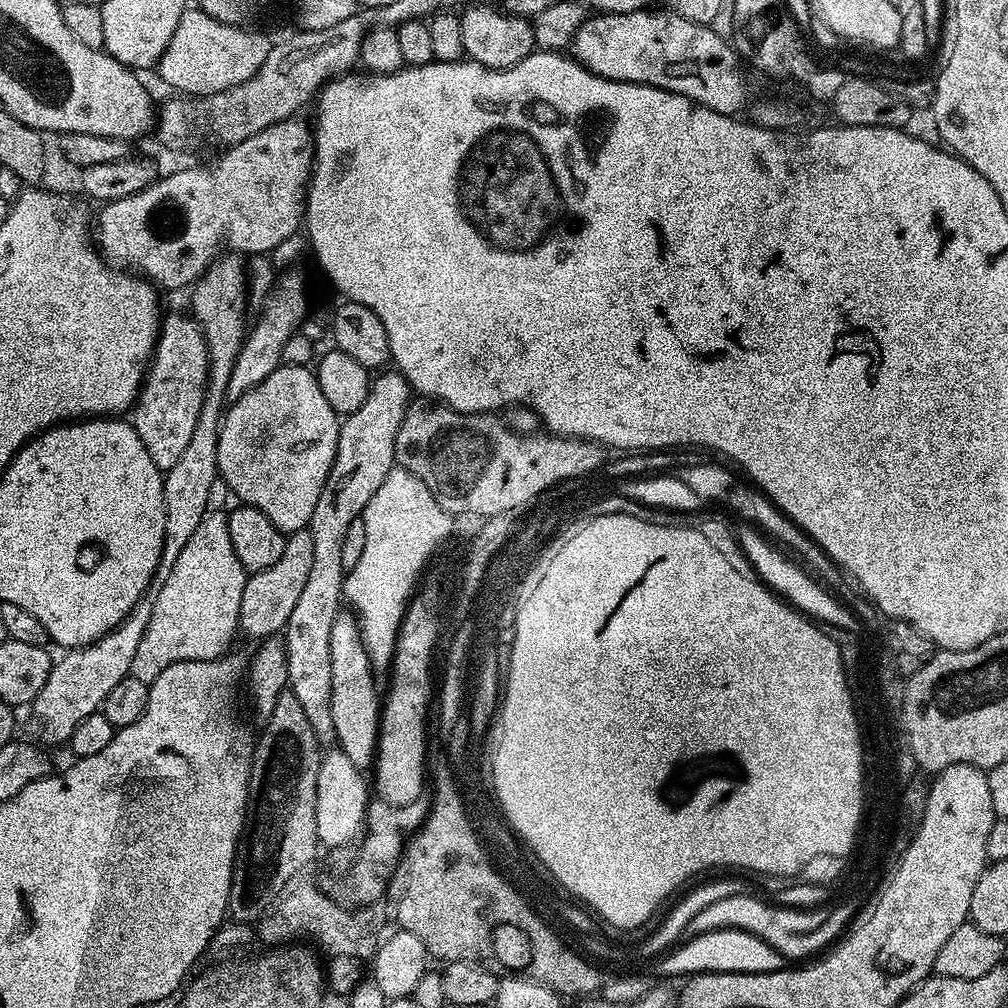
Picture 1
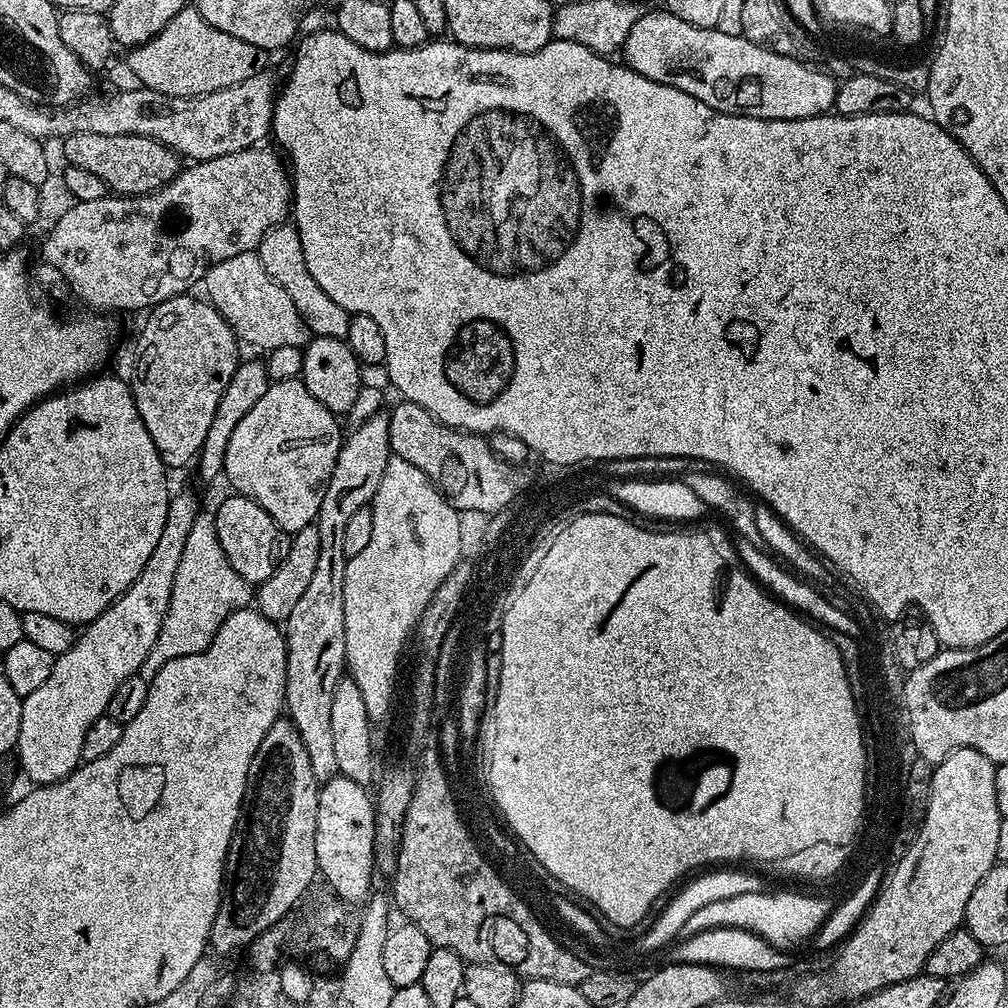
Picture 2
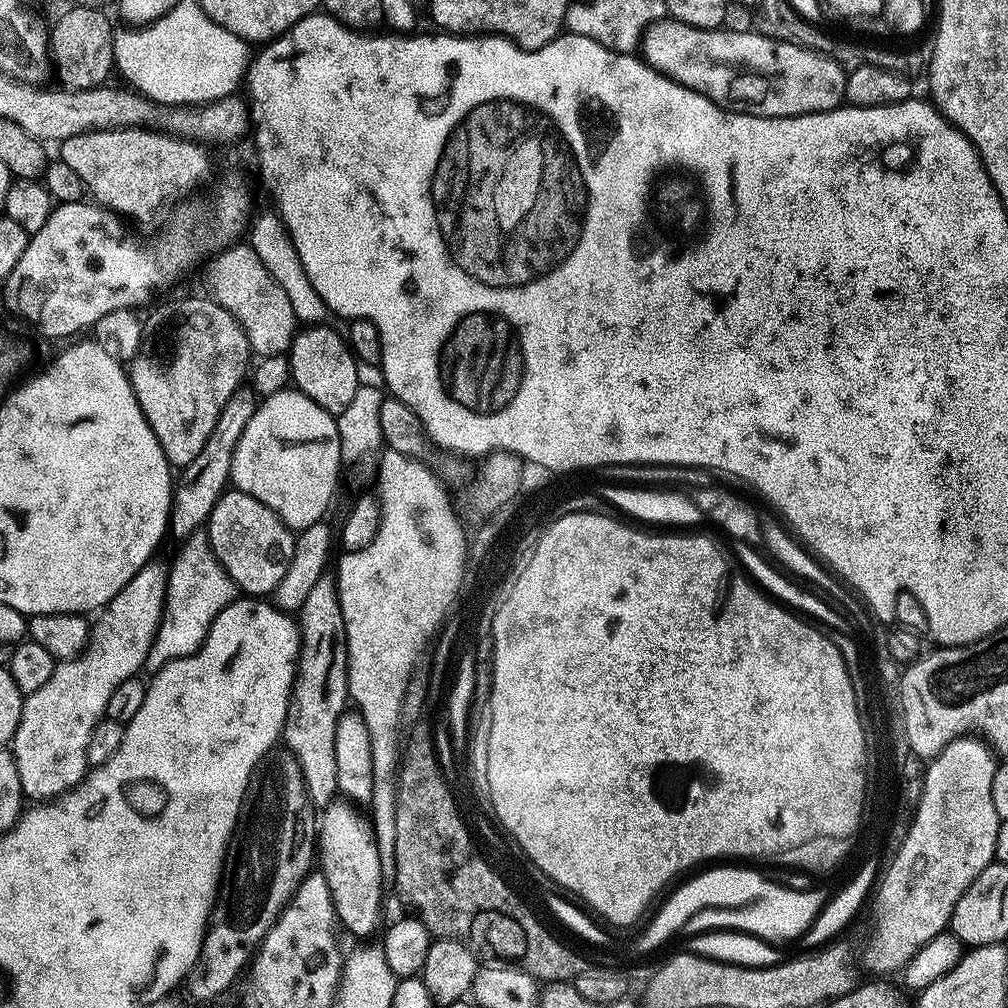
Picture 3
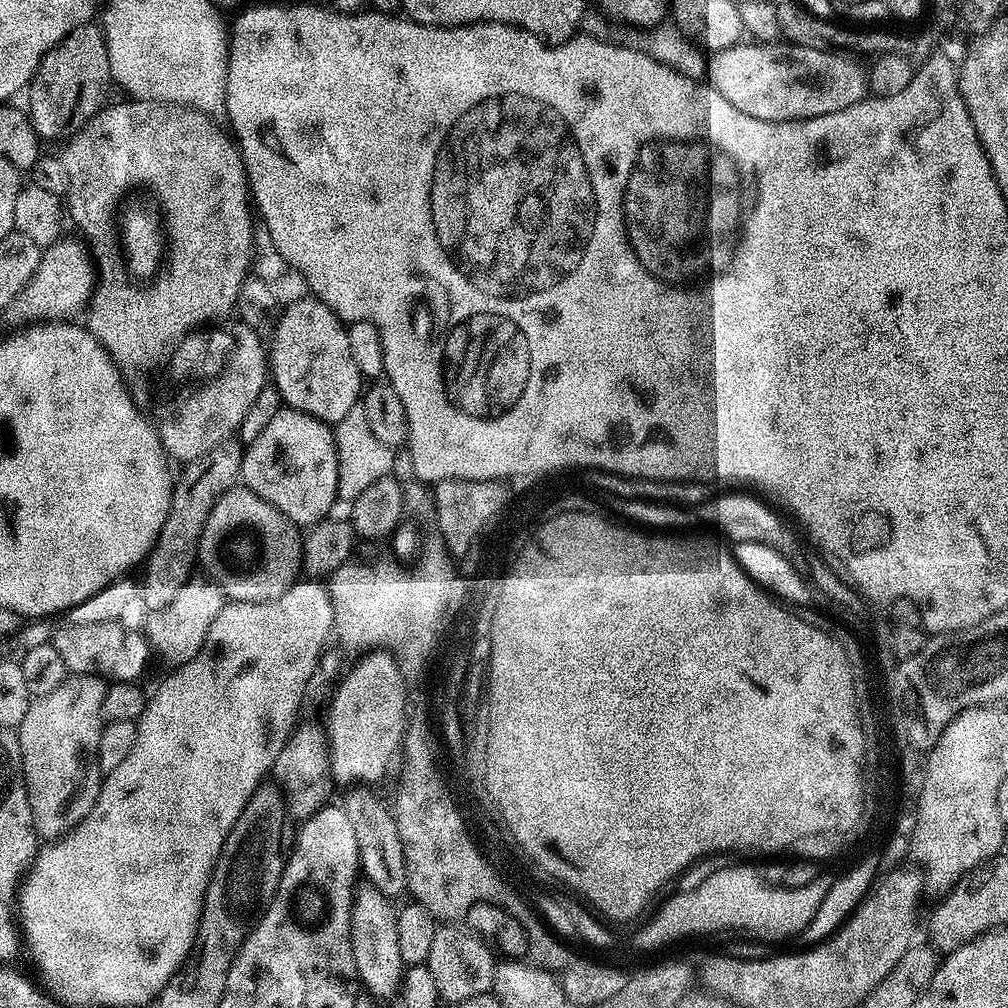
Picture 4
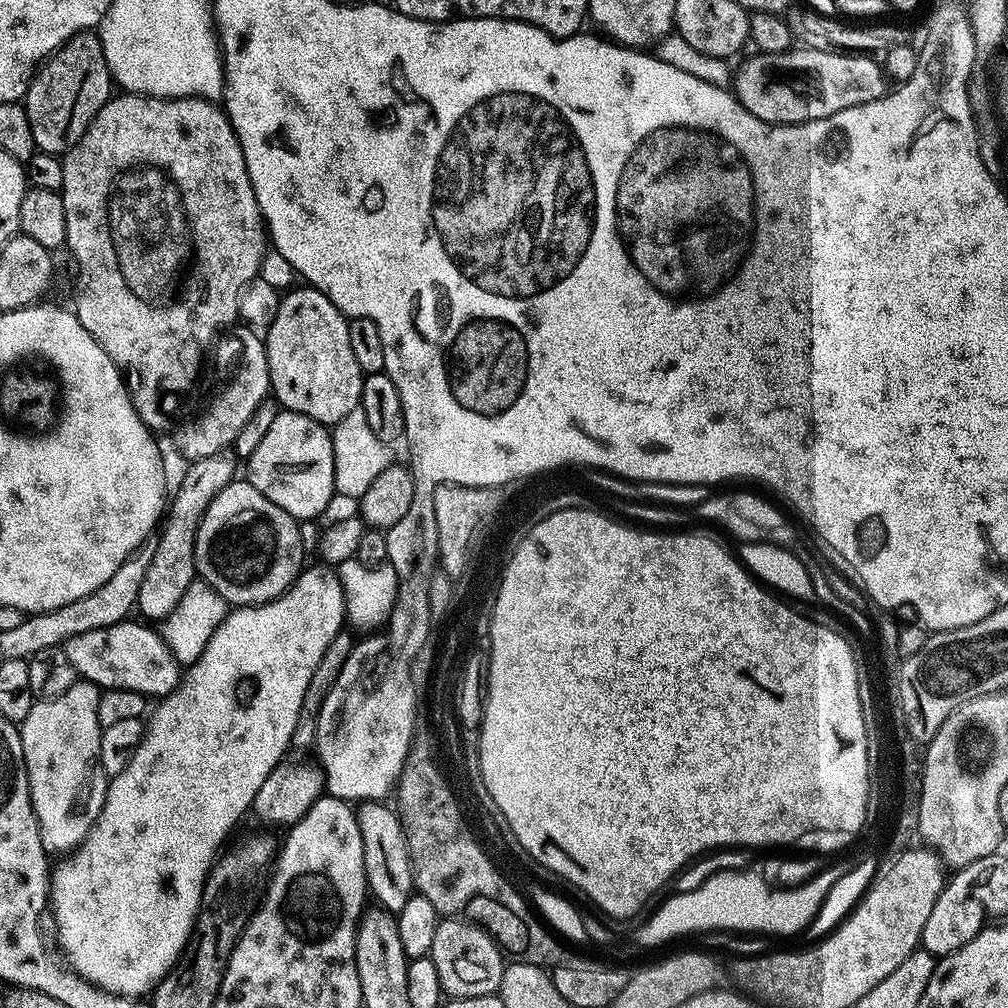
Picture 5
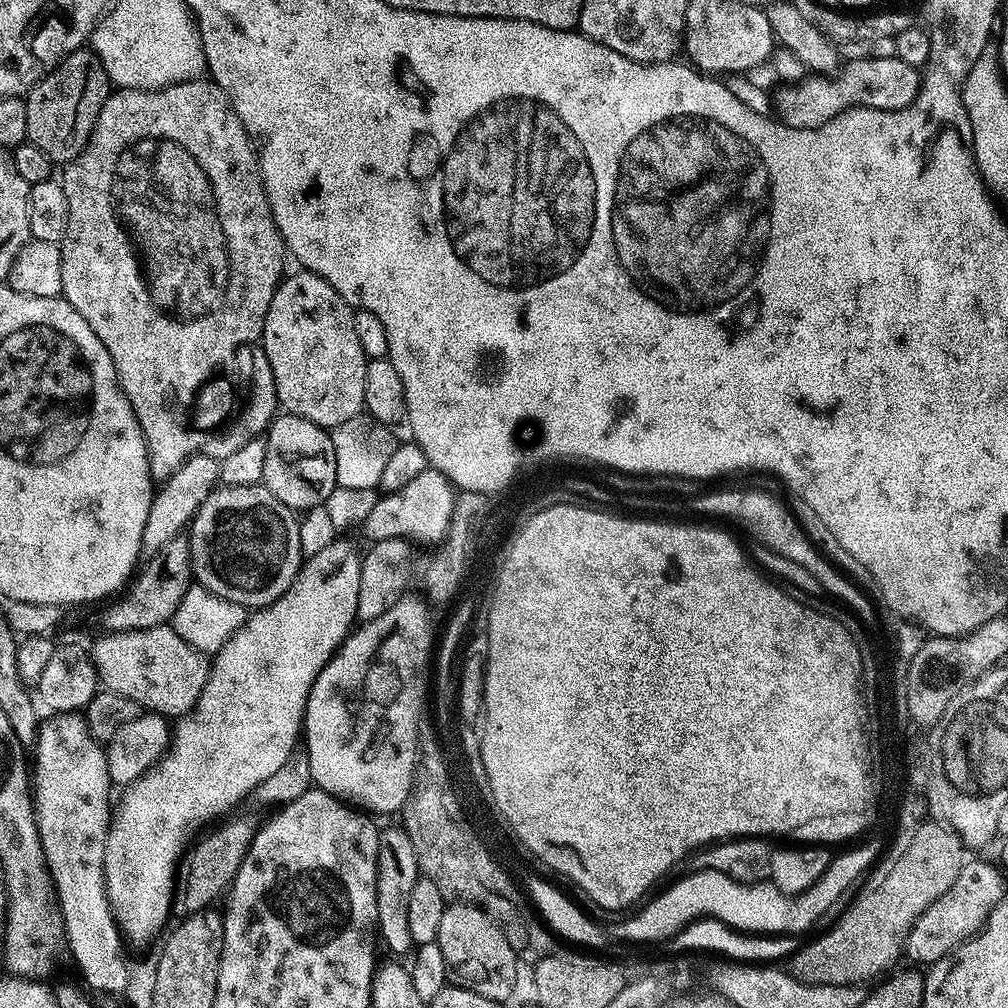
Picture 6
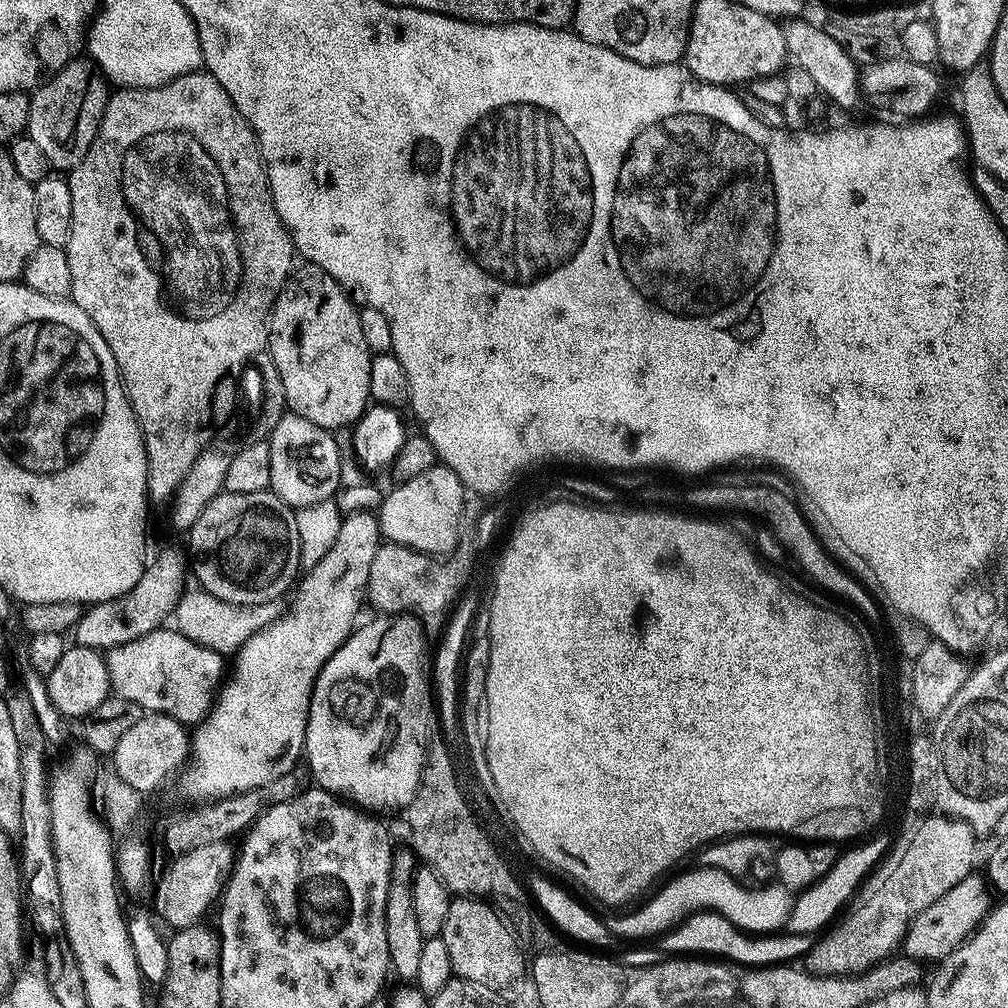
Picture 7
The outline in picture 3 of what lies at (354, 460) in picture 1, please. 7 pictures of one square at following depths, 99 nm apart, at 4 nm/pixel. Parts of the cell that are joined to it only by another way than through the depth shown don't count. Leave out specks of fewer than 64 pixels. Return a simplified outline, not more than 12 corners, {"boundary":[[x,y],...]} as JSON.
{"boundary":[[331,575],[298,611],[300,663],[282,744],[308,799],[338,796],[334,734],[348,643]]}

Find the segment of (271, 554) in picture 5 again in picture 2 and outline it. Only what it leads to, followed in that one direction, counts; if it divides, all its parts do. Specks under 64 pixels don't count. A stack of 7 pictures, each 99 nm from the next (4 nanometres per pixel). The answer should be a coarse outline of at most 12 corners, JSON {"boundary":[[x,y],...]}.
{"boundary":[[250,498],[214,508],[230,566],[260,585],[292,541]]}

